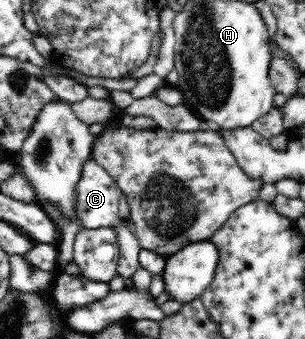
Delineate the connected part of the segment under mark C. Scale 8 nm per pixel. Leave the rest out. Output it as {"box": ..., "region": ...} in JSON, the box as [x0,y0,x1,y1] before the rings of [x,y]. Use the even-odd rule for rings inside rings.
{"box":[72,158,122,229],"region":[[[92,158],[82,163],[79,183],[75,185],[75,201],[72,211],[80,229],[95,229],[120,223],[117,218],[122,191]]]}

